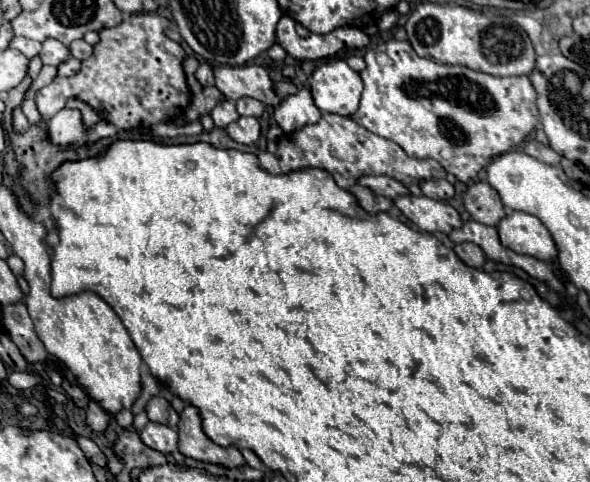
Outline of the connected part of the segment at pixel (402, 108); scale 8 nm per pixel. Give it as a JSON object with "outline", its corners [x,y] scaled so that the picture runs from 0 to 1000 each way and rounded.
{"outline":[[[658,83],[637,100],[624,100],[617,112],[620,145],[610,149],[617,166],[617,191],[607,228],[593,241],[620,270],[668,290],[698,328],[732,328],[753,344],[756,357],[769,361],[780,378],[807,369],[807,361],[827,344],[827,336],[875,307],[908,261],[908,187],[895,158],[844,162],[820,149],[807,149],[786,137],[746,133],[732,120],[712,120],[692,87]]]}

